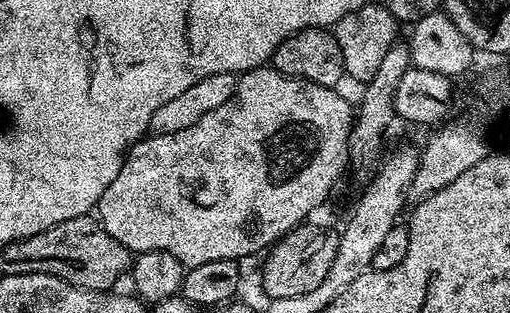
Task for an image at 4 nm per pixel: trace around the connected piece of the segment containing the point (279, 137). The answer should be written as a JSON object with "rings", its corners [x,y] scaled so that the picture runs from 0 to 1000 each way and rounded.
{"rings":[[[531,211],[494,217],[490,230],[471,233],[461,300],[445,313],[437,339],[414,351],[414,364],[398,364],[382,403],[367,403],[367,415],[351,415],[343,428],[292,428],[259,463],[245,492],[233,556],[225,556],[218,594],[202,607],[202,633],[186,668],[188,687],[210,748],[218,748],[218,760],[253,796],[255,808],[320,799],[341,818],[365,859],[398,850],[398,837],[408,831],[471,834],[473,818],[488,818],[494,805],[518,808],[571,732],[600,712],[612,693],[606,687],[651,620],[661,572],[676,550],[676,521],[686,521],[684,431],[692,412],[696,345],[694,335],[684,335],[680,310],[667,307],[665,297],[661,281],[625,275],[608,256],[586,256],[580,243],[557,243]]]}

